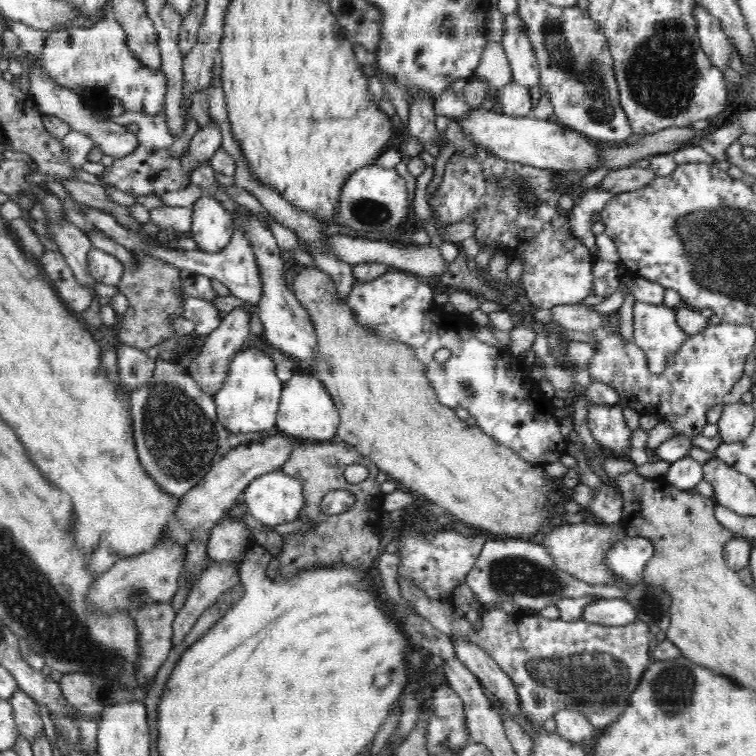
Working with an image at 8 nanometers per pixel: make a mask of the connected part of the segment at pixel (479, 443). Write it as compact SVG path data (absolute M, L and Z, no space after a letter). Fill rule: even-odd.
M298 266L298 269L293 271L293 274L289 278L289 285L292 287L293 293L300 301L300 304L306 309L312 321L318 344L316 347L317 353L315 359L310 363L311 375L324 384L327 392L330 394L336 409L340 415L339 427L336 429L336 435L332 438L333 443L339 443L343 441L346 444L354 446L360 454L367 456L378 468L388 474L388 478L399 483L399 488L408 490L410 492L418 492L425 496L427 500L432 501L439 507L442 507L446 514L453 519L461 520L464 524L471 527L478 527L482 530L488 530L492 534L500 536L500 538L521 538L537 540L543 533L545 533L552 525L555 525L556 518L559 516L554 512L554 505L548 503L547 495L549 491L552 491L551 479L547 476L544 469L541 466L536 467L533 463L520 458L516 452L513 452L510 448L496 443L488 434L485 434L480 427L469 426L465 420L461 420L456 416L456 412L452 408L443 406L437 398L435 391L432 390L432 386L429 384L427 378L426 365L416 359L416 353L412 347L402 343L402 341L394 341L392 339L386 339L370 329L362 325L358 325L358 319L354 315L354 311L350 309L347 301L344 301L338 297L338 289L332 280L332 277L323 270L314 267Z

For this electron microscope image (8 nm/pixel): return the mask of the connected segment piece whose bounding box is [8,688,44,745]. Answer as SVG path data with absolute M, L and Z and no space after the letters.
M20 688L14 691L13 697L10 697L8 701L12 705L19 734L24 735L31 745L36 737L44 733L38 703Z

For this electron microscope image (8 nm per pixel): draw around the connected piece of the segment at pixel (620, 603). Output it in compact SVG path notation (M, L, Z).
M598 598L584 608L582 619L601 625L625 625L637 620L636 608L626 599Z

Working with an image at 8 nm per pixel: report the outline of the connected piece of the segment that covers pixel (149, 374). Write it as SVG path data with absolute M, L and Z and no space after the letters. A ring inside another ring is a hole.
M119 343L116 353L118 353L118 370L124 386L136 391L152 381L157 363L156 359L148 358L146 350L142 352L142 349Z

